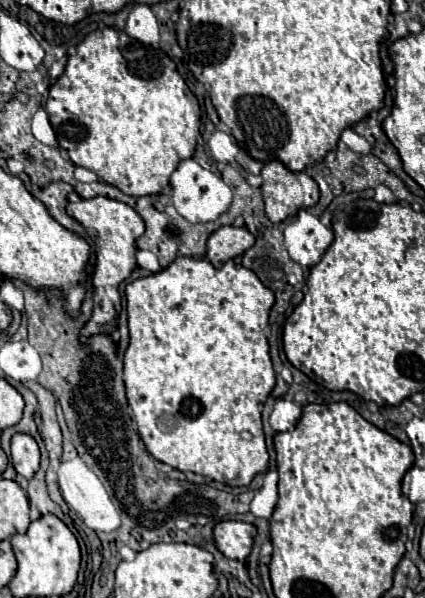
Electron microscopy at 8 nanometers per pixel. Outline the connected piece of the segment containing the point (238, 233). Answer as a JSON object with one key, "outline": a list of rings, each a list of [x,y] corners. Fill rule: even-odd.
{"outline":[[[222,226],[208,238],[206,256],[214,268],[220,268],[224,262],[244,254],[252,246],[254,246],[254,236],[246,228]]]}

